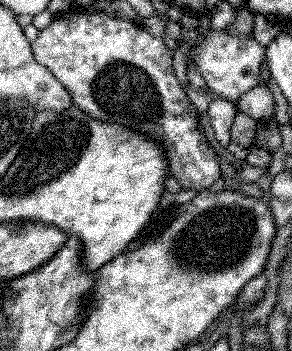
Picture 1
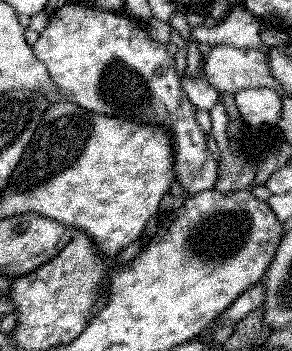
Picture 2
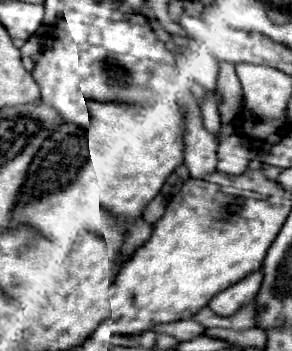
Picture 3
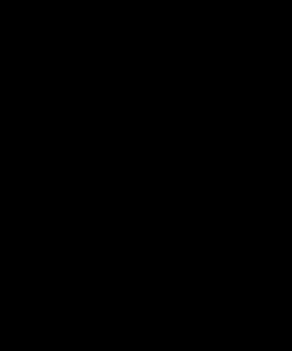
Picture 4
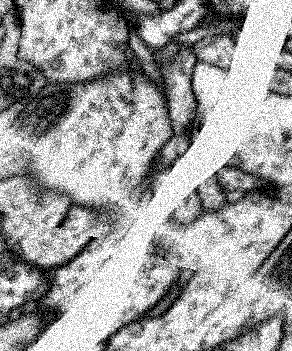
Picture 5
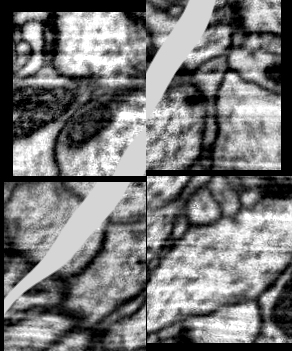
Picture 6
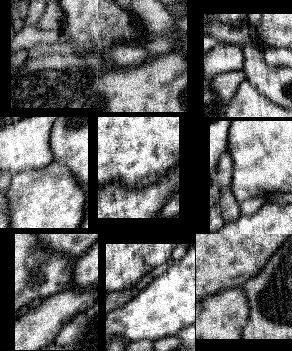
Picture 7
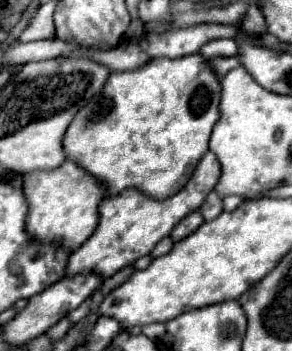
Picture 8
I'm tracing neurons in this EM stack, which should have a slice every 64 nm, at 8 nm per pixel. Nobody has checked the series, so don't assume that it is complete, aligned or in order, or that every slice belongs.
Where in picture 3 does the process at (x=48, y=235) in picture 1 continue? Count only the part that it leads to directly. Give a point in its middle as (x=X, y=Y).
(x=22, y=262)

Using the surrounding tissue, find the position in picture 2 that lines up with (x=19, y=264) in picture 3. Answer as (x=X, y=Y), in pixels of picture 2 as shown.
(x=21, y=241)

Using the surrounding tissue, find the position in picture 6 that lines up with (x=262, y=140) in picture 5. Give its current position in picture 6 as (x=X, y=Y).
(x=259, y=136)

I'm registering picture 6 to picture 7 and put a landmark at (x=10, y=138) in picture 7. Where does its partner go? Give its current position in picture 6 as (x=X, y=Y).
(x=21, y=148)

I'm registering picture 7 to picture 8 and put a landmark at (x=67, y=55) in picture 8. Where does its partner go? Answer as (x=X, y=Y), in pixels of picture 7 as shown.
(x=78, y=46)

